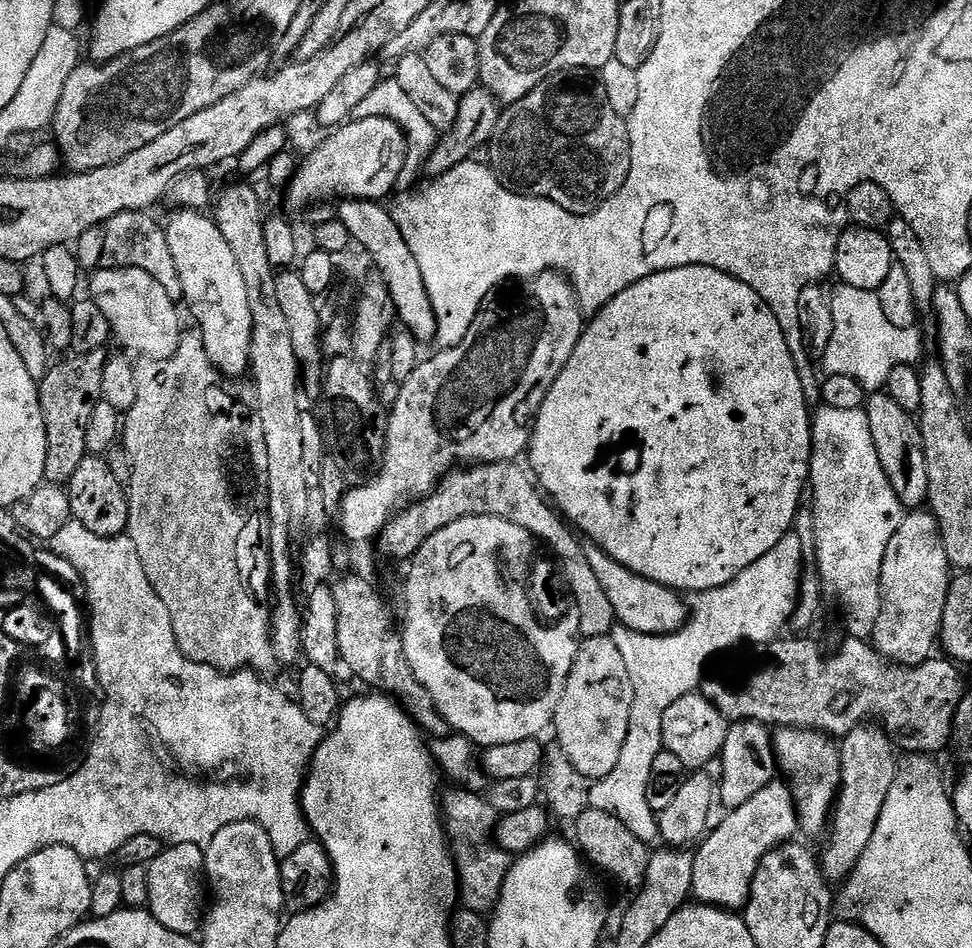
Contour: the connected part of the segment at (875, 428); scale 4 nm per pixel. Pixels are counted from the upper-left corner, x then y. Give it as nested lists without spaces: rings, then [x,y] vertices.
[[[887,391],[871,393],[866,400],[866,411],[870,422],[870,434],[874,438],[874,450],[878,450],[878,462],[898,494],[898,502],[905,509],[920,510],[928,502],[928,479],[926,478],[926,450],[922,446],[922,434],[917,417],[902,410]]]

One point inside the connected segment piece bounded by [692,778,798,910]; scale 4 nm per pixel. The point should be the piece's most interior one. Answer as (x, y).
(725, 862)

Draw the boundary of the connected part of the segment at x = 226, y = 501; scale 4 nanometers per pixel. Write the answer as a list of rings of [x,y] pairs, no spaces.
[[[185,331],[180,338],[178,350],[165,360],[148,360],[136,370],[138,398],[134,406],[122,420],[122,447],[128,452],[132,475],[128,477],[128,530],[126,535],[134,542],[142,570],[150,578],[150,586],[162,598],[166,610],[170,613],[174,626],[174,638],[186,654],[188,660],[217,668],[219,672],[239,672],[251,670],[269,674],[278,668],[272,645],[272,609],[270,607],[270,589],[272,587],[269,545],[266,543],[266,525],[268,524],[267,492],[267,456],[266,438],[262,434],[262,418],[258,418],[256,405],[250,399],[250,392],[235,379],[226,378],[210,362],[204,349],[199,331]]]

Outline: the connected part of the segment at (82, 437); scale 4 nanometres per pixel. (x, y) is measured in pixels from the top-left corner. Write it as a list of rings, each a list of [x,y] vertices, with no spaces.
[[[104,348],[80,355],[69,355],[69,360],[61,364],[53,363],[46,375],[38,382],[42,418],[46,422],[46,470],[47,483],[67,486],[74,478],[74,470],[82,466],[85,456],[89,455],[86,446],[86,426],[96,405],[101,403],[102,370],[108,361],[109,353]]]

